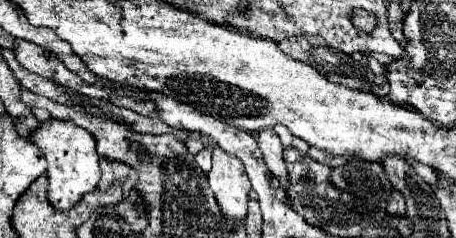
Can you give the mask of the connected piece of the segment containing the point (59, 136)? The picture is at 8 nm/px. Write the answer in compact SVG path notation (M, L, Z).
M46 120L30 134L30 142L34 142L46 156L48 168L48 190L46 196L50 204L58 210L70 210L82 194L96 188L100 180L100 158L96 152L96 142L92 134L86 134L80 126L62 120Z

